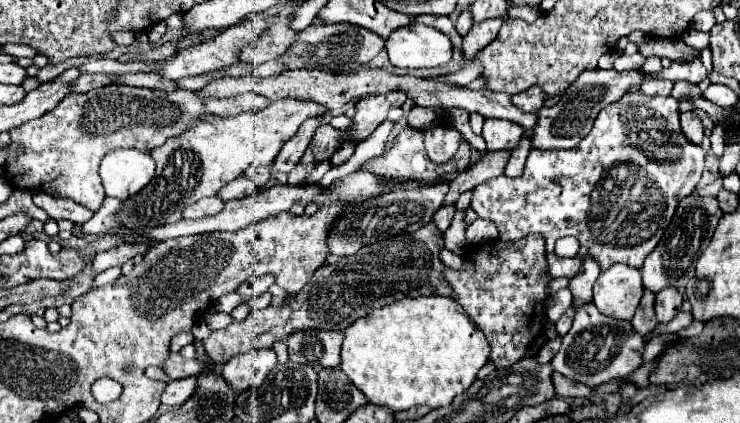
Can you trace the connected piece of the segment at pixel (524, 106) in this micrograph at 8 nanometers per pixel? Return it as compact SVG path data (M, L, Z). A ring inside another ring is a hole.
M535 86L531 90L525 90L523 94L515 94L513 102L523 112L537 112L543 106L543 98L545 98L545 92L539 86Z

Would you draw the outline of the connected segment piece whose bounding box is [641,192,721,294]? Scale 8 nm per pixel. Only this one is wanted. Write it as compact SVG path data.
M697 192L683 198L675 216L673 216L673 220L671 220L671 224L667 226L661 242L645 258L645 264L641 268L645 290L657 294L657 292L661 292L663 288L669 288L669 286L679 288L679 290L685 288L685 284L695 276L695 262L699 260L699 256L707 248L719 218L721 218L721 210L719 210L715 198L699 196Z

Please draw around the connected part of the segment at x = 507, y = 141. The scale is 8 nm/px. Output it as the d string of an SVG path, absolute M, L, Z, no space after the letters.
M489 118L483 124L483 134L481 136L487 144L487 150L495 152L495 150L513 150L517 146L521 134L523 134L523 128L519 124Z

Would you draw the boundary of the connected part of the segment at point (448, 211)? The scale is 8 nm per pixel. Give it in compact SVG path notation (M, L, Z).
M439 208L433 216L433 222L437 224L437 228L441 232L445 232L449 226L451 226L451 220L453 220L453 214L455 214L455 208Z

